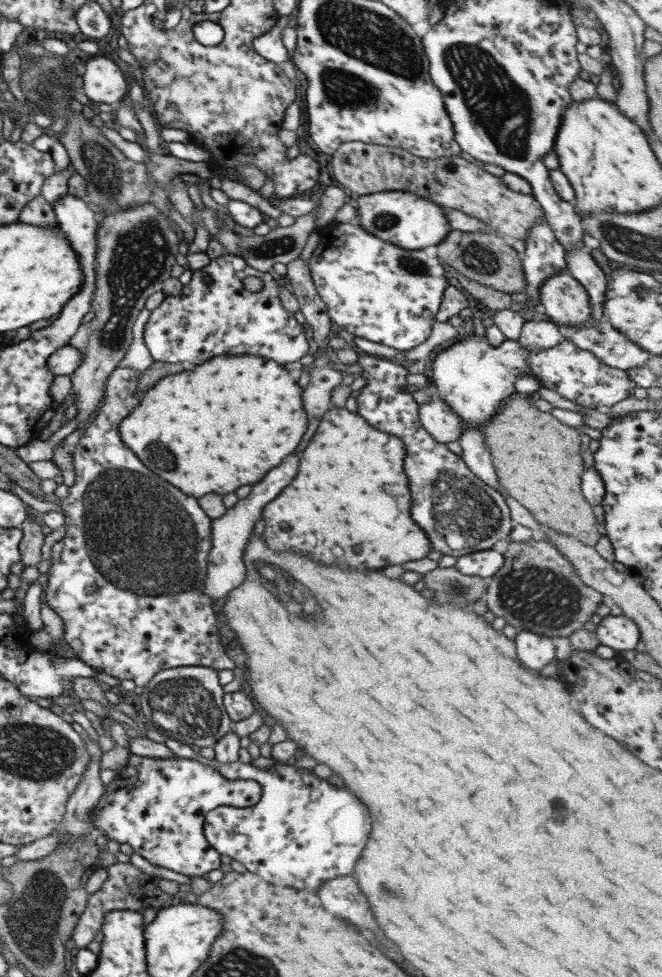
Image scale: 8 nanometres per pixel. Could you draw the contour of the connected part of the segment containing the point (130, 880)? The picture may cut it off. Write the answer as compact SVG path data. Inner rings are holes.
M119 862L107 866L106 870L107 880L98 891L89 895L86 908L73 930L71 938L80 949L87 948L88 944L94 940L96 932L101 930L102 924L104 924L104 916L112 910L134 910L134 912L140 913L144 910L154 910L154 912L158 912L172 906L172 895L163 892L158 885L162 877L144 874L132 865Z

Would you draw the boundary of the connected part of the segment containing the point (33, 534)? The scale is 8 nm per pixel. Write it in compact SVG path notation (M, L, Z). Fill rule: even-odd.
M26 505L25 512L27 516L20 527L23 531L23 538L19 545L21 563L26 567L36 566L43 562L42 547L45 543L45 536L42 533L42 527L44 523L39 524L31 518L32 509L30 506Z

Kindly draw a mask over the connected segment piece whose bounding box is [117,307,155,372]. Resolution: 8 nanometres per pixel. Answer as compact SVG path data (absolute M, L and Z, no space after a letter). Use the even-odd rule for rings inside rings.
M145 307L140 311L134 321L134 326L132 326L132 342L117 367L129 367L142 372L155 361L144 342L145 325L150 318L150 314L152 314L152 312Z

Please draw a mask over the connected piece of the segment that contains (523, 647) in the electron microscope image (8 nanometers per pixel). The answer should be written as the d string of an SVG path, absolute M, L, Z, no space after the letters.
M518 631L514 642L518 658L525 668L539 671L555 659L554 644L545 635Z

